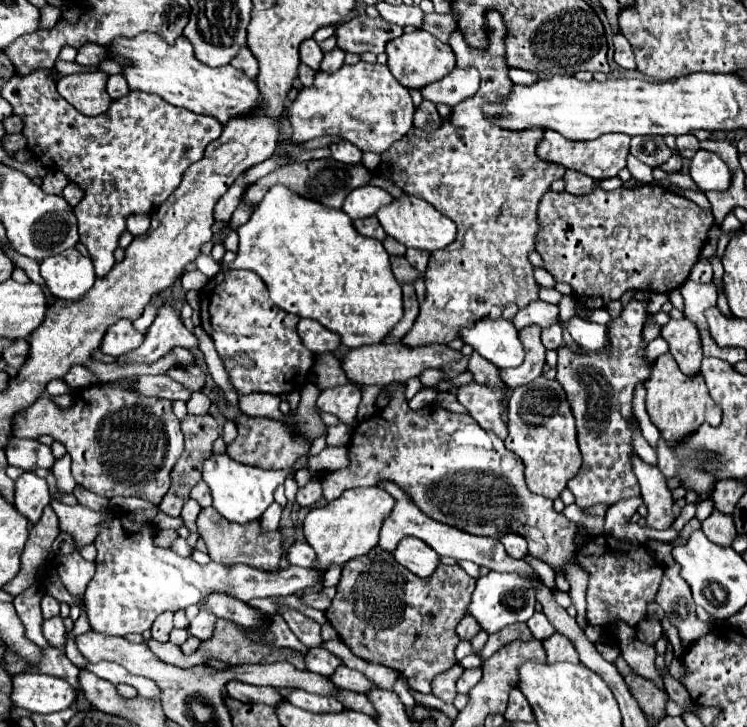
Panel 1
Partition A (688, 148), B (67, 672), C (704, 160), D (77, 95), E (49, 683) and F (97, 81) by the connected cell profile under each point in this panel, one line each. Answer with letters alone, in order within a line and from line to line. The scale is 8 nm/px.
A
B
C
D F
E

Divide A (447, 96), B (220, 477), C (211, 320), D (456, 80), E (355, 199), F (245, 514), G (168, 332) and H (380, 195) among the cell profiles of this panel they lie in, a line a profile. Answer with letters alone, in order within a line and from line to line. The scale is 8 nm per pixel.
A D
B F
C
E H
G

